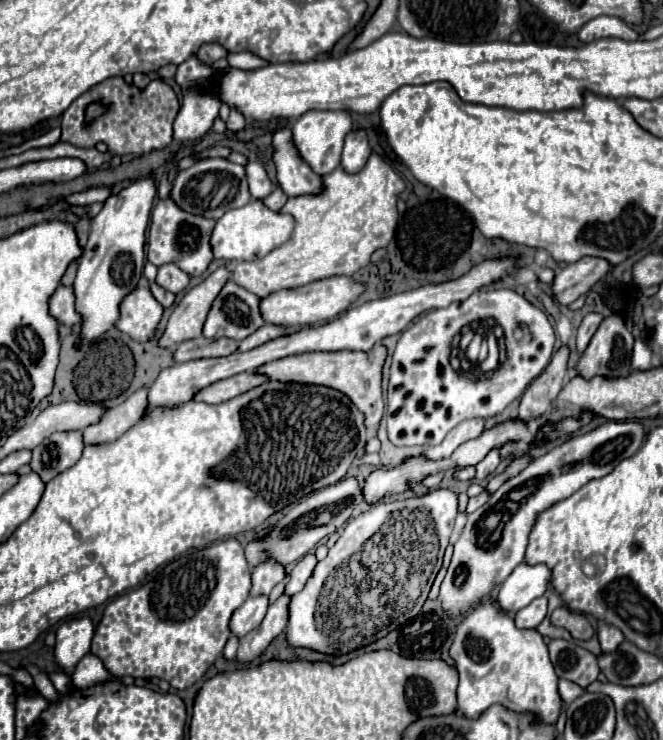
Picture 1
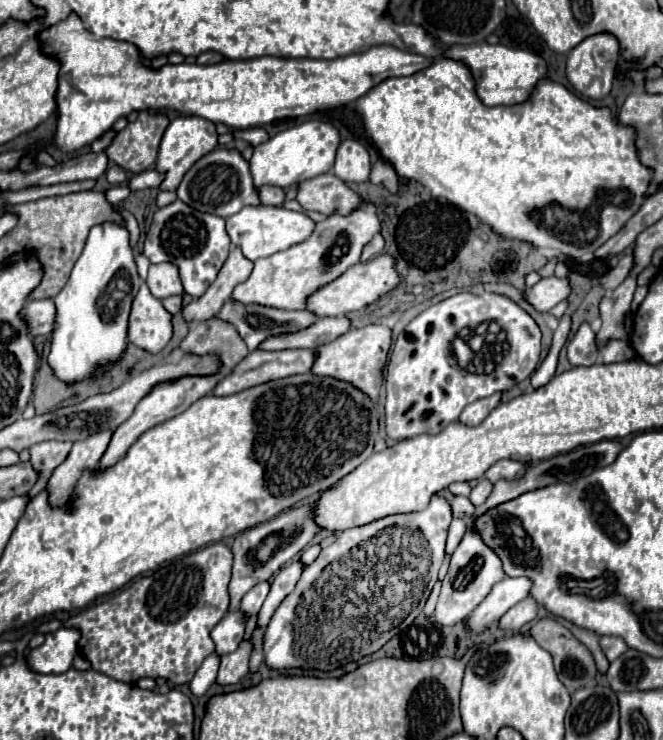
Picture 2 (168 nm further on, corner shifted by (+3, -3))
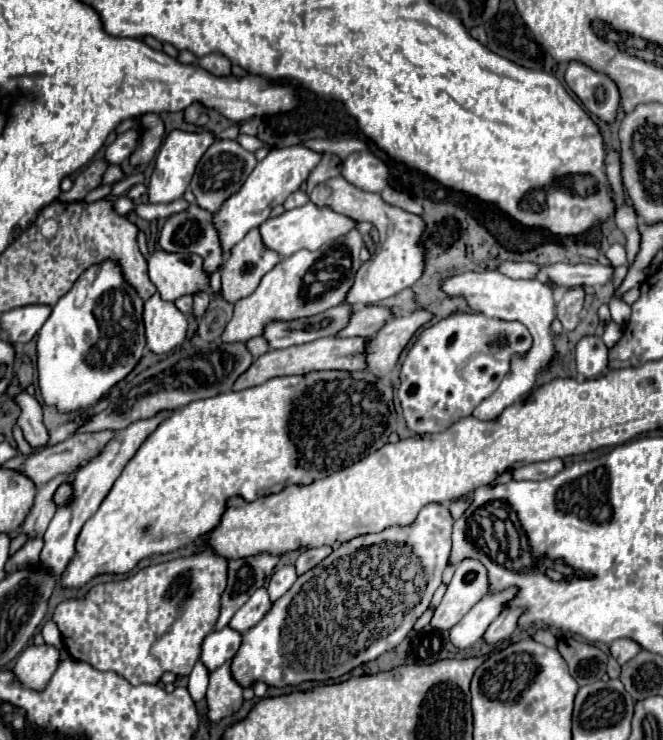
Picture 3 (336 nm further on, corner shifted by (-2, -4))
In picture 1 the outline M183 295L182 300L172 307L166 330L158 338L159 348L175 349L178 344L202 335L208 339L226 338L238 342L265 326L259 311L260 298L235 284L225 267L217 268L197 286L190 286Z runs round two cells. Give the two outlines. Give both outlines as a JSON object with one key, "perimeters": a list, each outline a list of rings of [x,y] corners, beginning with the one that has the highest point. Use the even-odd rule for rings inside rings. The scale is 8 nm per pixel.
{"perimeters":[[[[225,267],[217,268],[197,286],[184,291],[180,302],[173,305],[166,330],[158,338],[159,348],[175,349],[178,344],[203,335],[204,321],[210,311],[212,301],[218,296],[223,284],[230,278]]],[[[230,278],[212,301],[203,326],[203,336],[208,339],[226,338],[236,342],[247,338],[251,332],[265,326],[260,315],[258,296],[247,292]]]]}

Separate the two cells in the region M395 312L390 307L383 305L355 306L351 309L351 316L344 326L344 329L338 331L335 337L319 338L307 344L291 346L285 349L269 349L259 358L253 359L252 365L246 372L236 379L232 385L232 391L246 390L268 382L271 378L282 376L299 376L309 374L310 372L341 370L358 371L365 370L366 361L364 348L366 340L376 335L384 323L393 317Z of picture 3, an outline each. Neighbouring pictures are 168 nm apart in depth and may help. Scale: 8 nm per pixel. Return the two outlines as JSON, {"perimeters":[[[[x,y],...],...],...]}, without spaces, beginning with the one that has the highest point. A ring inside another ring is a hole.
{"perimeters":[[[[383,305],[355,306],[344,329],[335,334],[336,338],[363,337],[365,340],[376,335],[384,323],[393,317],[395,312]]],[[[327,337],[319,338],[307,344],[291,346],[285,349],[269,349],[259,358],[253,359],[252,365],[246,372],[236,379],[232,385],[232,391],[246,390],[268,382],[271,378],[282,376],[299,376],[309,374],[310,372],[341,370],[341,371],[358,371],[365,370],[366,361],[364,348],[366,340],[363,337],[353,338],[336,338]]]]}

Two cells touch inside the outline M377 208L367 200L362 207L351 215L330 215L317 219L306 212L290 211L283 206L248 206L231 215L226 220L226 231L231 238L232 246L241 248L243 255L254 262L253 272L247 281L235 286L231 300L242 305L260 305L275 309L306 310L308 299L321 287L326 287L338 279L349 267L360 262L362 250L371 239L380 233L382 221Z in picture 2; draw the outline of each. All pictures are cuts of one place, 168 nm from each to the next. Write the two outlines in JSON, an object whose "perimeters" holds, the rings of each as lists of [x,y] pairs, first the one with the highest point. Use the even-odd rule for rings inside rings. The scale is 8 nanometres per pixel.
{"perimeters":[[[[364,200],[362,207],[351,215],[335,214],[321,218],[325,221],[317,220],[310,238],[303,243],[255,260],[249,279],[235,286],[231,300],[242,305],[260,305],[287,311],[306,310],[311,295],[360,262],[363,247],[379,234],[382,228],[377,212],[376,206]]],[[[248,206],[231,215],[226,220],[226,231],[231,238],[232,246],[241,248],[247,259],[255,262],[257,259],[269,257],[278,251],[286,251],[310,238],[316,227],[317,219],[306,212],[290,211],[283,206]]]]}

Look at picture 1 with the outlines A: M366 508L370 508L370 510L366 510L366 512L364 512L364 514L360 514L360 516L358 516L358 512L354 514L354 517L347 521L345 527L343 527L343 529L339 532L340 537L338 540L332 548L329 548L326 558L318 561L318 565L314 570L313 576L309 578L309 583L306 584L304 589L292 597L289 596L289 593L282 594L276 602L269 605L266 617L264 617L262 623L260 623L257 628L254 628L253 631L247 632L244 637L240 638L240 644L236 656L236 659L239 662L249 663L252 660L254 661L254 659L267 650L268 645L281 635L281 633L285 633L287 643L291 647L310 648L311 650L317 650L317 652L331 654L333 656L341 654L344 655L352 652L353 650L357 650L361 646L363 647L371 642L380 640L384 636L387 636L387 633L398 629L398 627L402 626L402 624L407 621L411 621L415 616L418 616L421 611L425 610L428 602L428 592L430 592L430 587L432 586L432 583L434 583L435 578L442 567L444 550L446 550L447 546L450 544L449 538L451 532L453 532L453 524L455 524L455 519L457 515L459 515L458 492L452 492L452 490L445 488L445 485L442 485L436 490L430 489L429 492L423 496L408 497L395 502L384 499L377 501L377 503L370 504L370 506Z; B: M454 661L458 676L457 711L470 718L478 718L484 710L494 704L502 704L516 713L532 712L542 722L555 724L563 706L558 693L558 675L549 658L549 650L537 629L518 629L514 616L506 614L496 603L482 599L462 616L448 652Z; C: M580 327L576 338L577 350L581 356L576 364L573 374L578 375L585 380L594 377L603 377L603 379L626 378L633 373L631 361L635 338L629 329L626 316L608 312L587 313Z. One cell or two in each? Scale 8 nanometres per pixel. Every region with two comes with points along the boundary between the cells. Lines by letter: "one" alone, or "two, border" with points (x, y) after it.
A: two, border (291, 597), (288, 604), (288, 622), (285, 626), (285, 632)
B: one
C: two, border (606, 314), (593, 334), (582, 353)

